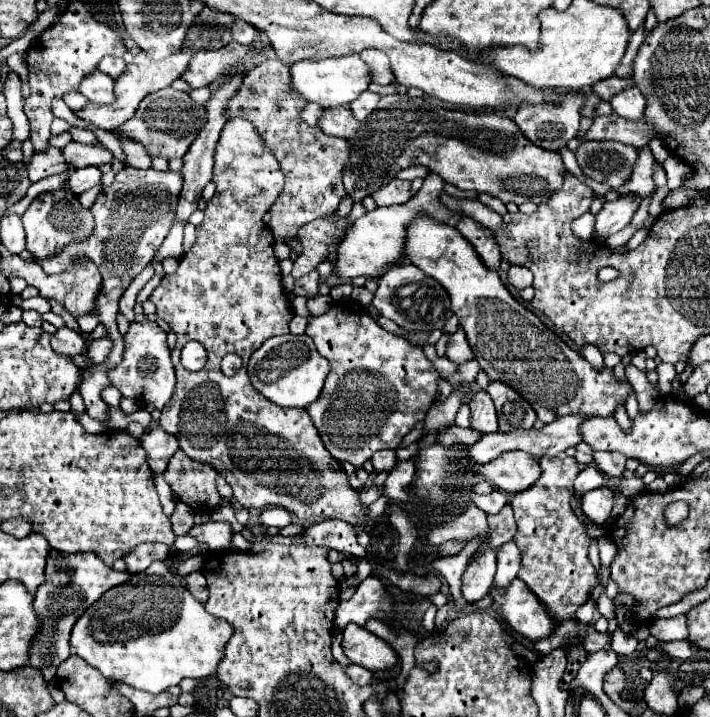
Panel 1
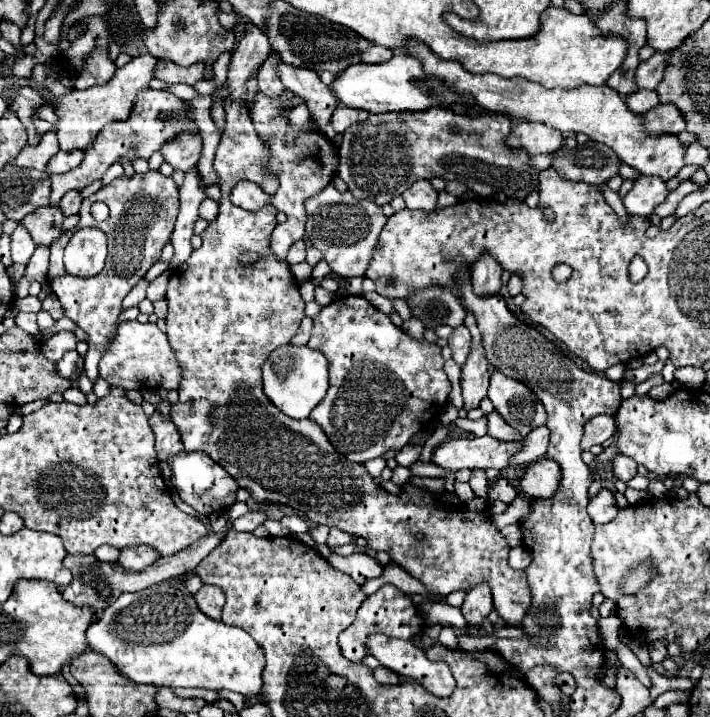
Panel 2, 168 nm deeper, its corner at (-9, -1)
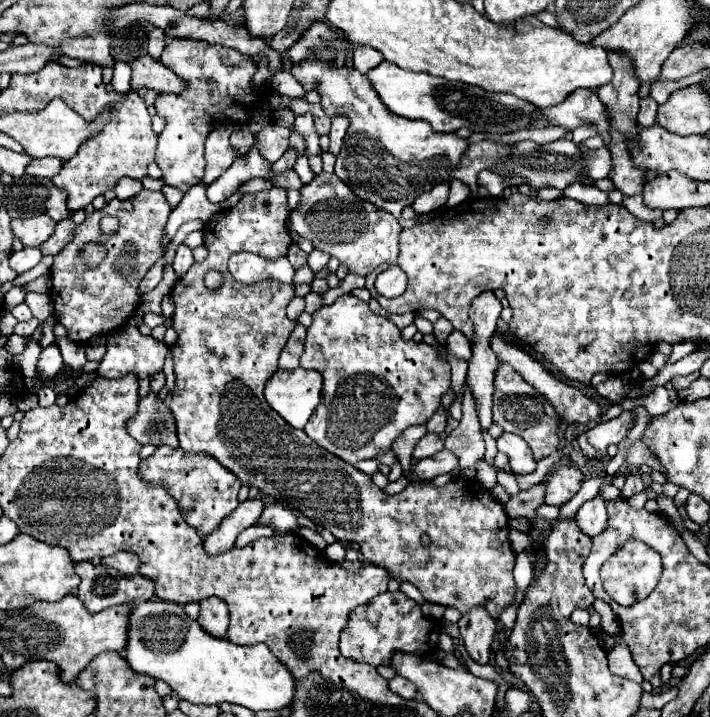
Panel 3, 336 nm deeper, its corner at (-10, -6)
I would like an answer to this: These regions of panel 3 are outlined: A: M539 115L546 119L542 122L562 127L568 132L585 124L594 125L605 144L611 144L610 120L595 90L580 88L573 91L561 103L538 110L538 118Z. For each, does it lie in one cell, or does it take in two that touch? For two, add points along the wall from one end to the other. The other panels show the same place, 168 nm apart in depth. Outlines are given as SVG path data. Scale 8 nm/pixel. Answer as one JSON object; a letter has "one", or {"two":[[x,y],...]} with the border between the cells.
{"A":"one"}

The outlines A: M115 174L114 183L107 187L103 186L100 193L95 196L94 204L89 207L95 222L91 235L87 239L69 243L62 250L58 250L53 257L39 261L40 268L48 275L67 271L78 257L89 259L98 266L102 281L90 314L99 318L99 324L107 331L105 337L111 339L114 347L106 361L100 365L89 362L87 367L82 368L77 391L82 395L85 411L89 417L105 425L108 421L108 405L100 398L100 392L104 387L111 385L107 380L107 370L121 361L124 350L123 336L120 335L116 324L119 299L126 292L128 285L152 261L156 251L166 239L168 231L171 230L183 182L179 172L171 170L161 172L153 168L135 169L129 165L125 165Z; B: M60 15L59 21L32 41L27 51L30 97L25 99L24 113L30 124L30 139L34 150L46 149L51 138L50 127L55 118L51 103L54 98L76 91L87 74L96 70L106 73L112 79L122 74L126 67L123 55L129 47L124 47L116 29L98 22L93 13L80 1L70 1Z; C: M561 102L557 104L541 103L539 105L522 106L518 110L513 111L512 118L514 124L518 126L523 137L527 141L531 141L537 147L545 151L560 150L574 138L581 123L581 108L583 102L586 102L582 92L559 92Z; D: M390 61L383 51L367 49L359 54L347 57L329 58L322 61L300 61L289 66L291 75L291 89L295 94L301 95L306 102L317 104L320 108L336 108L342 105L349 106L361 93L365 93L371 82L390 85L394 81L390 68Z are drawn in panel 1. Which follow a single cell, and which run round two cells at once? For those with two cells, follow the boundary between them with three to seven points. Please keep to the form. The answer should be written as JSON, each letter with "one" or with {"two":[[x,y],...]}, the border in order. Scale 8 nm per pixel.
{"A":"one","B":{"two":[[122,56],[105,55],[97,63],[98,67]]},"C":"one","D":{"two":[[359,54],[370,70],[371,81]]}}

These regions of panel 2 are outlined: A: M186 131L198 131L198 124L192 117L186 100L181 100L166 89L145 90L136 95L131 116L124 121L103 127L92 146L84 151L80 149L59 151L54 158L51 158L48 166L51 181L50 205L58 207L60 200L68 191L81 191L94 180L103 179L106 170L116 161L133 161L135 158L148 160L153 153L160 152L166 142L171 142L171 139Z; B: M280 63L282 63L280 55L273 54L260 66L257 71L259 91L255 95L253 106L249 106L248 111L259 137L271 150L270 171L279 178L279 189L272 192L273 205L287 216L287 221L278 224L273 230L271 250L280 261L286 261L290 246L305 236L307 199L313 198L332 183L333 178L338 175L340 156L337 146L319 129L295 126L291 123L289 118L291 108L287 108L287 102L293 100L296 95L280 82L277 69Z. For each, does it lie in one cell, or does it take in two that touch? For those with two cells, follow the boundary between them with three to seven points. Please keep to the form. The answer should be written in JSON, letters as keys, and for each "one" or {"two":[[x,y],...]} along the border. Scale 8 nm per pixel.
{"A":{"two":[[84,151],[83,158],[77,167],[50,175]]},"B":{"two":[[285,89],[273,96],[259,91]]}}

